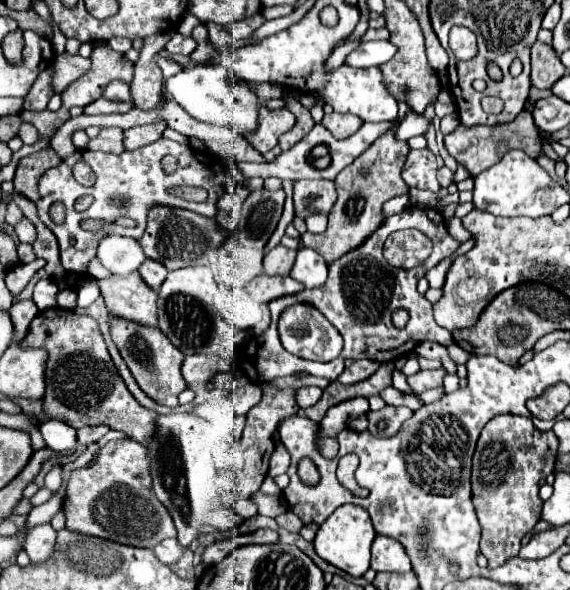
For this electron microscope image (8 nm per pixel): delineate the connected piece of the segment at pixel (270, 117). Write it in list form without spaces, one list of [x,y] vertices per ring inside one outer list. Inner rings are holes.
[[[265,106],[259,108],[259,128],[255,132],[255,142],[253,148],[257,148],[261,154],[277,146],[277,140],[283,132],[291,130],[295,126],[295,116],[287,110],[267,110]]]

